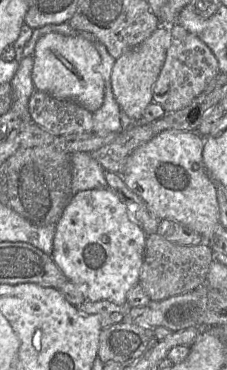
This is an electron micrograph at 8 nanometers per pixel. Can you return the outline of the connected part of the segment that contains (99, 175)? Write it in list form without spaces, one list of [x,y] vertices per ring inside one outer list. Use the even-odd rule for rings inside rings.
[[[74,152],[72,162],[72,193],[107,188],[104,168],[88,152]]]

